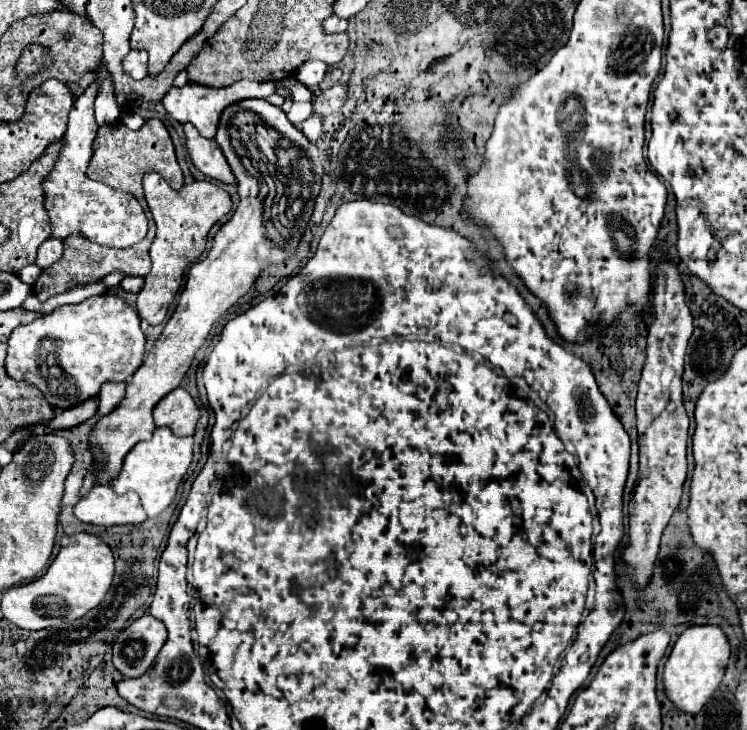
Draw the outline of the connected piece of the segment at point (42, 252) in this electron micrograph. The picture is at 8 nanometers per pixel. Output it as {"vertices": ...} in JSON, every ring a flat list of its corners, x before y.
{"vertices":[[45,240,39,248,39,254,37,254,37,260,35,264,45,270,49,268,51,264,55,264,59,258,63,256,63,242,57,242,57,240]]}

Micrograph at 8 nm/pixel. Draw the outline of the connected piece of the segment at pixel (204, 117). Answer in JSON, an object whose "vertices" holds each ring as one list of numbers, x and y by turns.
{"vertices":[[239,80,231,86,225,88,209,88,209,86,201,86,201,84,187,84,183,88,171,88,169,94,163,98,163,106,165,110,181,124,189,122,193,124,201,136,205,138,213,138,221,120,221,114,227,106,237,104,245,98,267,98,271,94,275,94,277,86,275,82,255,82,255,80]]}

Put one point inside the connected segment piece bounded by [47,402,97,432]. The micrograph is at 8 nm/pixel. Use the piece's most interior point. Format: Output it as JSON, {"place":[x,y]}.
{"place":[77,415]}

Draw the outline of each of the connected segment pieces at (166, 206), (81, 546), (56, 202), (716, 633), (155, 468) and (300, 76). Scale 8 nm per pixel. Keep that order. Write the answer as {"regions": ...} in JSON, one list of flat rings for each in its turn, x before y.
{"regions":[[[149,172,143,178,143,188,145,188,145,200,151,208,153,220,157,224,157,234,151,244,151,260,153,268,145,278,143,290,137,294,137,312,143,320,147,320,151,326,157,326,165,320,169,304,173,302,185,268,197,262,197,258,205,252,207,246,207,234,215,222,219,222,231,208,231,196,217,186,215,182,201,180,193,184,185,184,179,192,169,188,163,176,157,172]],[[79,532,71,536,67,546,61,546,59,554,53,558,45,576,37,578,35,582,13,586,1,598,3,616,23,630,43,630,61,626,65,622,73,622,83,618,89,610,97,608,115,574,115,560,111,548,97,536]],[[91,84,77,100,69,114,69,126,61,140,57,162,53,170,43,180,43,206,51,220,51,238,65,240,67,236,79,232,87,240,93,240,109,248,127,248,141,242,147,234,147,218,143,214,137,198,123,190,113,190,103,182,87,178,87,166,93,156,93,140,99,130,93,112,97,84]],[[691,626,675,642,665,668,663,668,663,690,665,696,685,714,699,714,725,674,729,662,729,642,719,626]],[[155,428,155,434,147,442,139,442,125,456,123,470,117,480,113,480,111,488,117,494,125,494,127,490,135,490,143,502,143,508,149,518,159,516,175,498,177,486,185,476,189,464,193,460,193,436,179,438,169,428]],[[309,60,309,62,305,62,299,70,297,70,297,74,295,74,295,78,301,82,301,84,305,84,305,86,317,86,325,76,327,76,327,72,329,72,329,66,325,64,325,62,321,62,321,60]]]}

